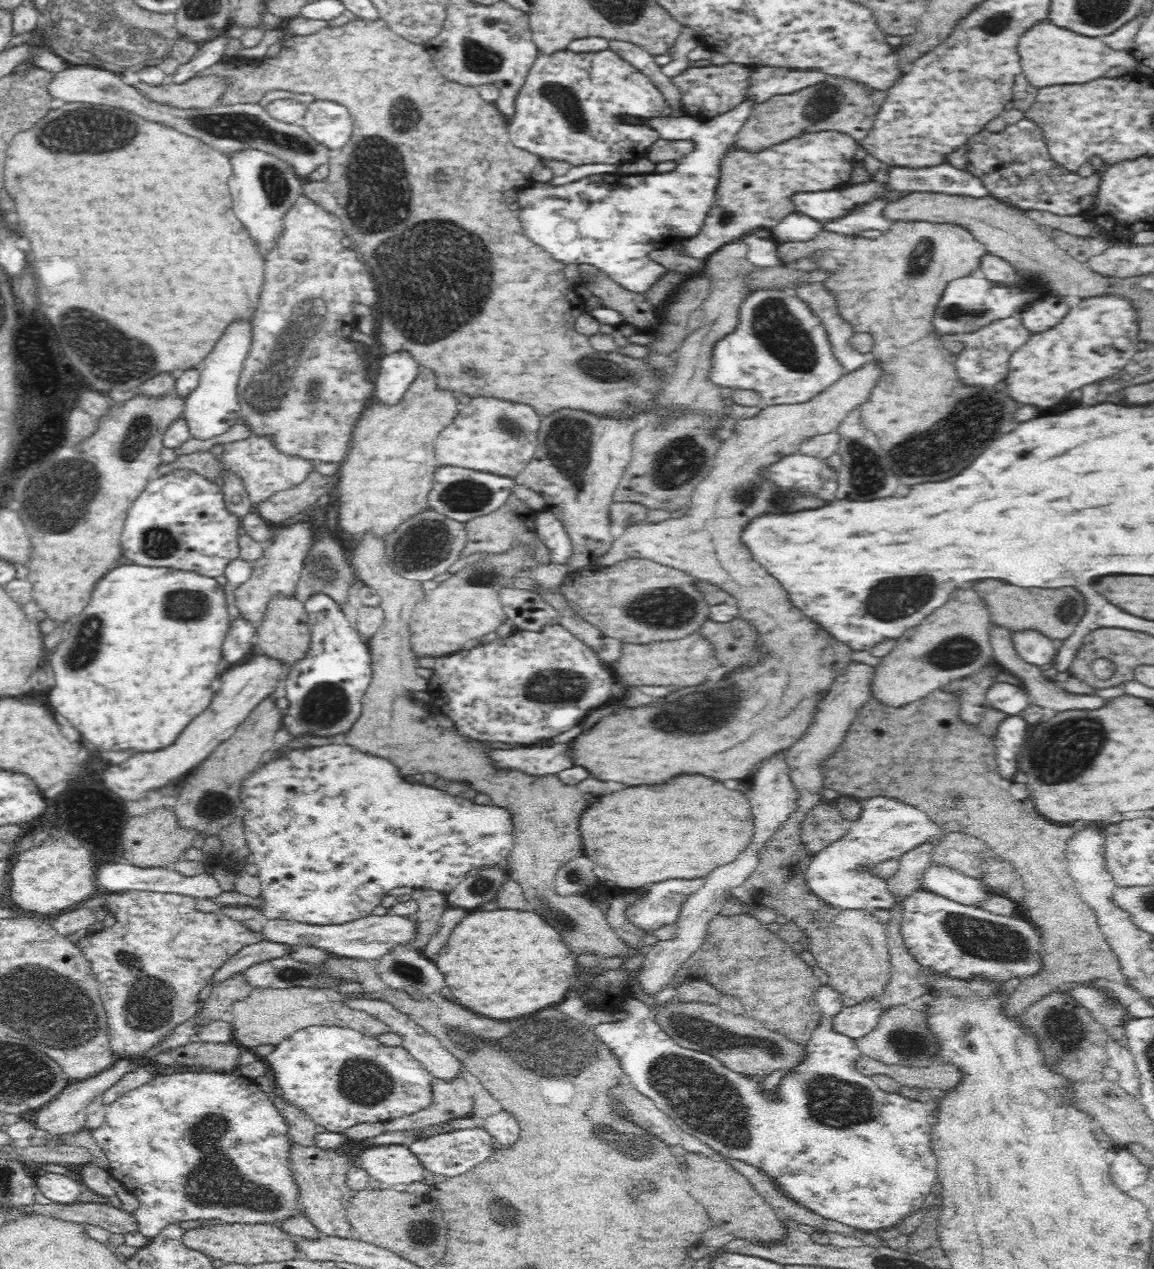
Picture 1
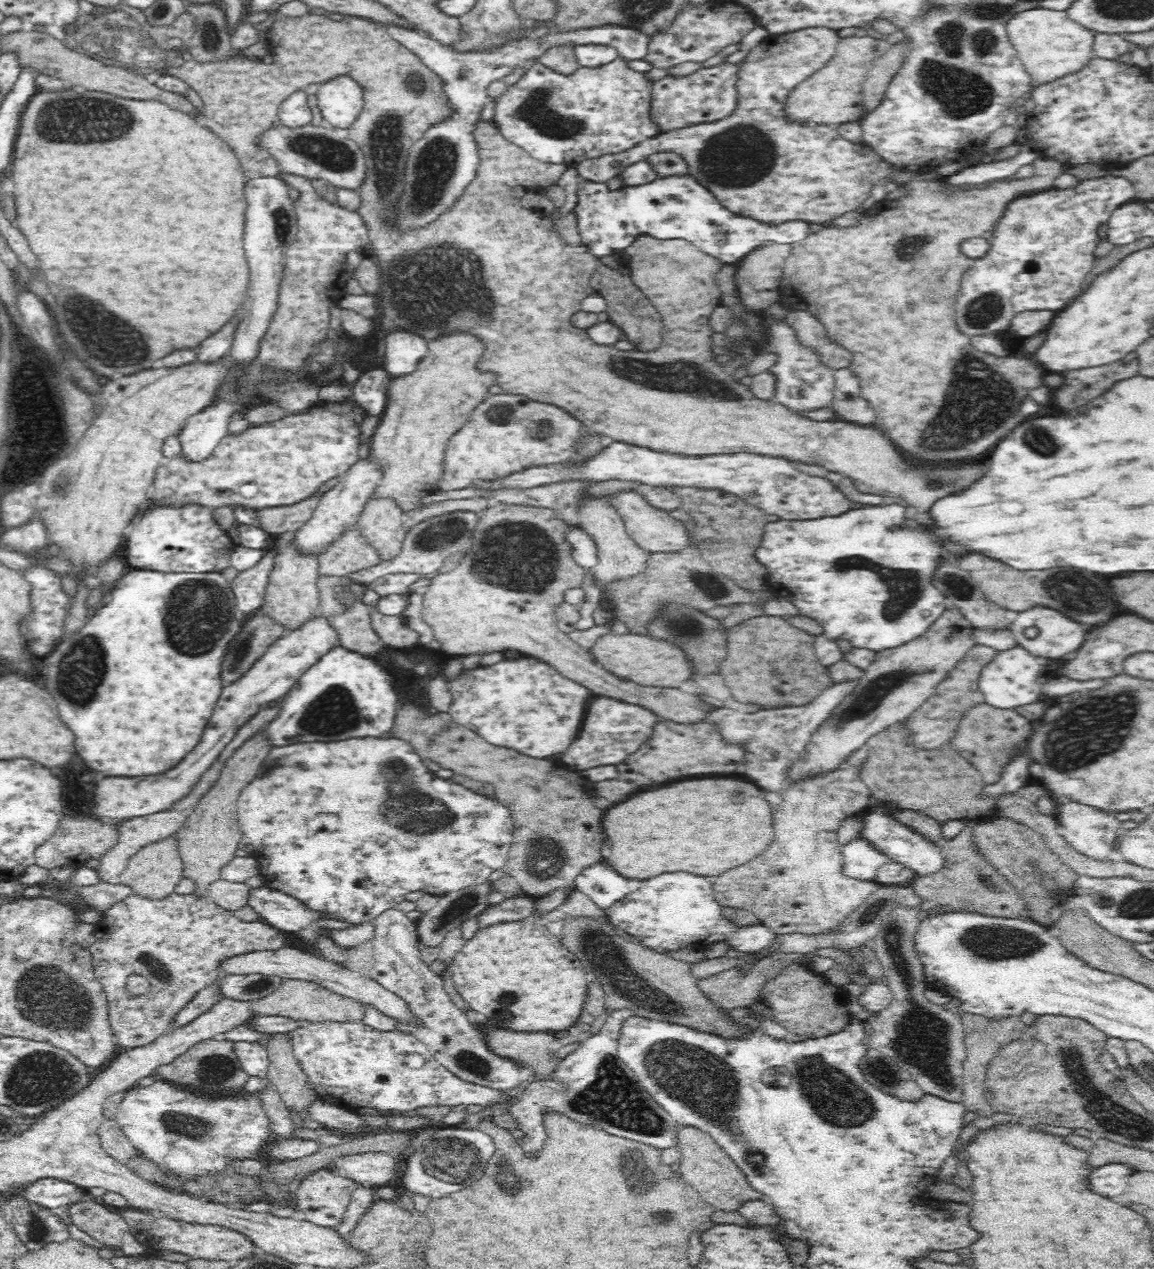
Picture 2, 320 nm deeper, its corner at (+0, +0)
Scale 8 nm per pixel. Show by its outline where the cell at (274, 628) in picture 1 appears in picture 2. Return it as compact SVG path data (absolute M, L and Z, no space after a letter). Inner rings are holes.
M291 540L278 541L272 552L275 563L265 586L265 599L260 611L286 632L293 631L320 616L320 596L316 586L319 576L317 556L298 554Z

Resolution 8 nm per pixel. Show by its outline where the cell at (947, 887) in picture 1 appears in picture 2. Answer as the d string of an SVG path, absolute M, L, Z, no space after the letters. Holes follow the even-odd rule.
M884 806L874 807L872 812L864 816L861 835L870 841L879 852L886 854L896 863L909 866L919 876L934 874L946 866L946 860L941 854L941 845L931 842L928 838L904 825L892 814L886 812Z

